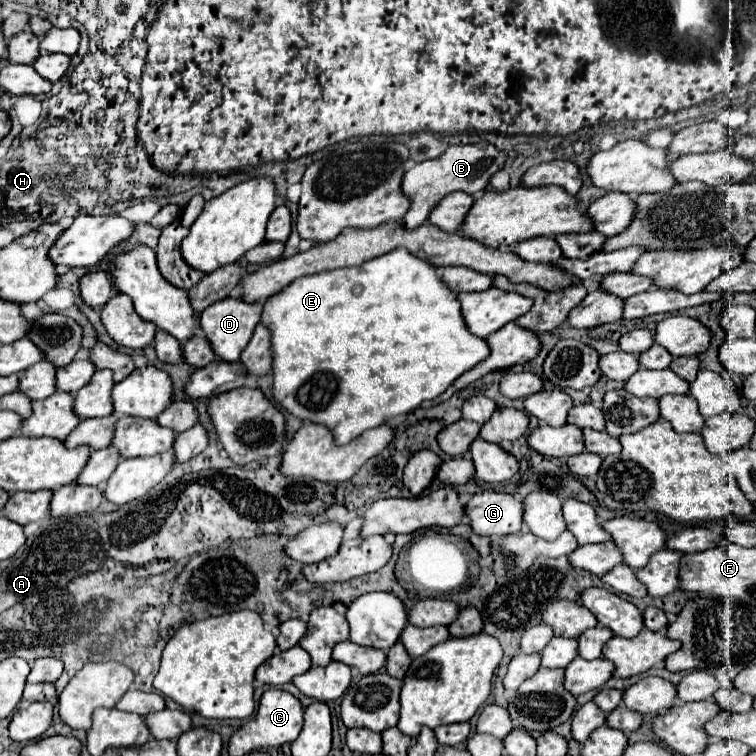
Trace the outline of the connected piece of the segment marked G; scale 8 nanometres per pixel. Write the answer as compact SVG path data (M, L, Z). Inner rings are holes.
M483 491L465 507L471 527L479 535L511 535L523 525L523 499L511 493Z

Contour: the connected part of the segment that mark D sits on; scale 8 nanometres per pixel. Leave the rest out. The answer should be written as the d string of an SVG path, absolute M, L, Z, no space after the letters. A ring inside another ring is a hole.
M227 297L219 303L209 305L201 313L201 329L205 331L207 339L211 341L213 351L223 359L223 361L239 361L239 353L247 347L255 325L259 323L259 317L263 313L263 303L247 303L241 297Z

